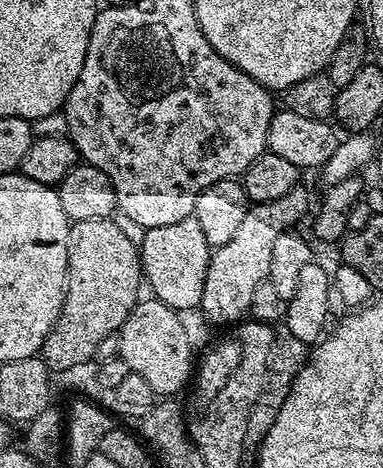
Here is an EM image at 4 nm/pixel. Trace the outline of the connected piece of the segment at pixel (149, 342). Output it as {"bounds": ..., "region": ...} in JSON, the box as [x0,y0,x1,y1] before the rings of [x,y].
{"bounds":[118,298,195,398],"region":[[[156,298],[138,299],[137,305],[131,310],[131,314],[123,322],[119,330],[118,350],[119,357],[127,364],[130,372],[134,372],[151,386],[154,397],[173,398],[185,388],[185,383],[190,383],[191,377],[195,372],[195,356],[193,360],[193,344],[187,340],[185,324],[180,320],[182,318],[179,312],[169,305],[165,305],[161,300]]]}

